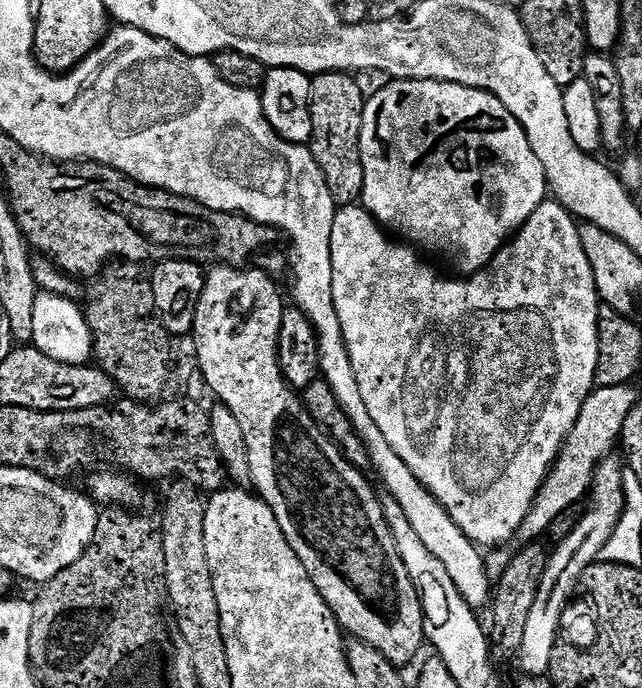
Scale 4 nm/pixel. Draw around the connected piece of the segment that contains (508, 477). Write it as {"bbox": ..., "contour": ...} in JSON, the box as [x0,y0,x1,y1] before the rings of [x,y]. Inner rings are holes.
{"bbox":[330,198,602,550],"contour":[[[546,198],[483,270],[471,273],[467,278],[456,278],[460,280],[447,280],[423,260],[425,257],[417,249],[393,239],[363,206],[340,206],[336,210],[334,230],[330,230],[330,258],[332,305],[334,310],[338,310],[338,322],[342,322],[342,338],[350,354],[350,366],[354,366],[354,378],[358,378],[358,390],[362,390],[362,399],[366,401],[366,410],[370,410],[370,418],[374,418],[374,426],[382,430],[386,442],[394,446],[394,454],[410,466],[414,478],[418,478],[420,485],[445,508],[450,518],[454,518],[468,540],[484,550],[504,546],[507,540],[515,541],[516,532],[532,509],[536,495],[559,458],[570,430],[574,430],[574,422],[578,422],[582,402],[586,402],[596,387],[600,345],[598,314],[602,301],[594,282],[590,258],[586,258],[586,250],[582,250],[580,224],[576,217],[554,198]]]}

